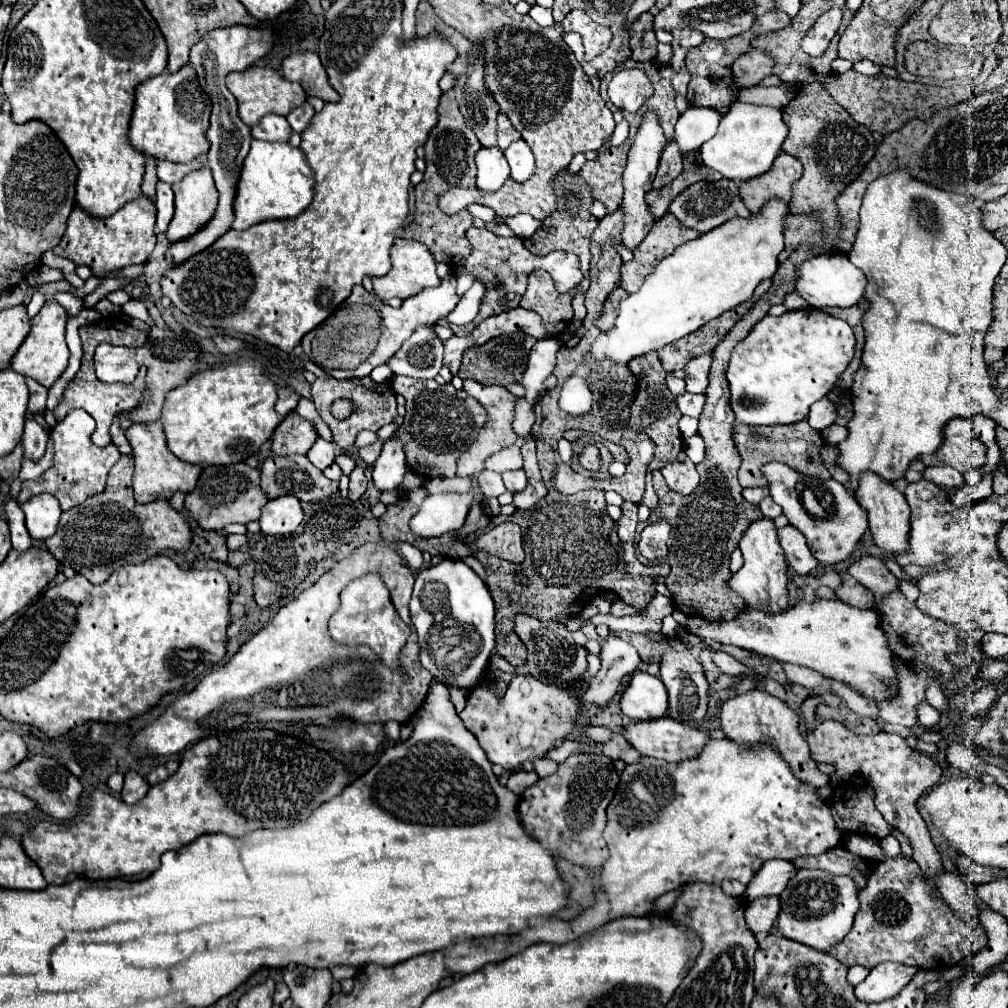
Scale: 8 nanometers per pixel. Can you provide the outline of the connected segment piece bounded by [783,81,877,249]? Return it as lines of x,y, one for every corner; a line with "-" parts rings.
819,81
809,83
802,88
799,97
795,97
787,107
783,107
783,121
789,127
789,135
783,143
783,151
797,157
803,163
803,175
793,183
793,199
791,199
791,213
817,213
817,217
825,223
827,227
827,245
835,249
835,233
841,227
841,221
837,217
837,207
835,207
835,195
839,195
847,183
855,181
863,167
873,159
875,155
875,139
871,137
871,131
851,119
851,115
821,87

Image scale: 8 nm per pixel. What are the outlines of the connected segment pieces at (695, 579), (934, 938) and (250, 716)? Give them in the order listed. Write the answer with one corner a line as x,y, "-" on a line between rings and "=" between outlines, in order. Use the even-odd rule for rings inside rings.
809,247
797,249
785,263
779,265
777,273
773,275
771,289
753,305
753,309
739,319
739,323
727,333
727,337
715,347
713,351
713,365
709,375
709,387
707,387
707,401
703,407
703,413
699,417
699,435
705,441
707,455
705,461
699,463
699,475
701,483
693,491
693,495
687,495
683,499
671,499
671,495
661,495
661,473
653,471
653,487
659,495
659,507
651,511
653,517
663,517
671,523
671,537
669,537
669,553
665,557
665,563
671,565
671,573
665,579
665,585
675,593
675,607
681,609
685,615
699,615
711,621
731,621
743,611
743,599
729,587
729,555
737,549
739,539
743,537
745,529
751,525
751,521
757,521
763,517
761,509
757,505
751,505
741,495
741,485
737,481
737,469
741,465
741,457
733,445
731,427
735,421
735,415
731,411
729,403
729,383
725,379
725,371
729,365
731,349
747,337
751,327
767,315
771,305
783,303
785,295
791,293
795,287
795,271
803,259
811,257
813,253
=
899,857
879,863
859,893
859,901
861,907
849,935
831,951
845,967
863,965
873,969
883,961
893,961
915,965
923,971
943,971
987,945
983,927
969,929
951,913
945,901
931,899
927,881
913,859
=
383,541
365,543
363,547
355,549
347,559
339,561
331,571
327,571
313,587
305,589
295,601
283,605
277,611
277,615
267,623
267,627
263,627
245,645
241,645
241,649
223,667
205,675
203,681
191,693
179,695
157,721
149,723
143,731
139,731
133,737
131,751
137,755
141,753
175,755
209,735
223,735
235,727
253,727
259,721
305,721
305,723
327,719
353,719
355,723
387,723
391,719
399,723
409,721
411,715
423,705
429,691
429,683
433,681
433,675
419,661
417,635
411,635
407,639
407,645
401,649
399,665
403,667
403,671
397,671
383,667
383,661
367,645
347,647
335,643
335,639
331,639
327,629
329,617
339,607
339,593
343,591
343,587
365,573
381,575
385,587
389,589
395,609
402,619
405,618
405,623
411,625
409,601
415,573
391,543

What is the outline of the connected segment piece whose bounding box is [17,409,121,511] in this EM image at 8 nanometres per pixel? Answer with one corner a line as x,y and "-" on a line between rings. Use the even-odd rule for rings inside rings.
83,409
71,411
61,423
57,423
51,429
51,437
53,437
53,443
55,443
53,467
49,467
39,479
25,481
21,485
21,493
19,493
17,501
27,501
27,499
31,499
33,495
39,495
39,493
51,493
59,499
61,509
67,511
67,509
83,503
85,499
89,499
89,495
101,493
103,487
105,487
105,479
107,479
109,469
115,465
115,461
121,455
119,455
117,447
113,447
113,445
103,447
103,449
95,447
91,443
93,431
95,431
95,421

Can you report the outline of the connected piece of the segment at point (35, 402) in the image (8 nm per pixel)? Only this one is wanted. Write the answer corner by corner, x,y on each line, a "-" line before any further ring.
27,379
27,385
29,385
29,407
27,407
29,413
43,411
47,403
47,389
41,387
35,379

